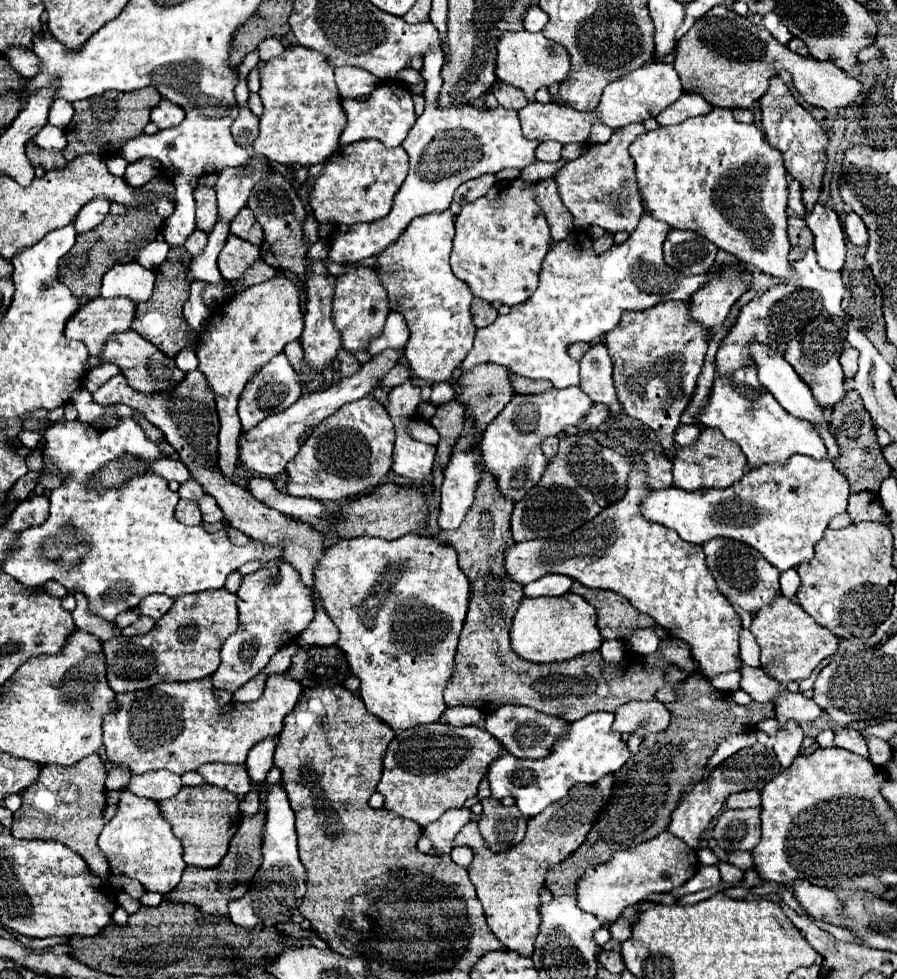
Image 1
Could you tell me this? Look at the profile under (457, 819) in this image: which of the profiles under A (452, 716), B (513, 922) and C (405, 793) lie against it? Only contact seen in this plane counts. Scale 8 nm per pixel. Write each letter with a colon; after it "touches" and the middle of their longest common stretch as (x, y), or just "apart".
A: apart
B: touches (458, 832)
C: touches (442, 814)

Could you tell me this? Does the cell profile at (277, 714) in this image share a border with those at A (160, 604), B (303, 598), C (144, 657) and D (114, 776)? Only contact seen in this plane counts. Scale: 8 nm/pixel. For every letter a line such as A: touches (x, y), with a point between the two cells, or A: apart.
A: apart
B: touches (212, 682)
C: touches (162, 682)
D: touches (122, 766)

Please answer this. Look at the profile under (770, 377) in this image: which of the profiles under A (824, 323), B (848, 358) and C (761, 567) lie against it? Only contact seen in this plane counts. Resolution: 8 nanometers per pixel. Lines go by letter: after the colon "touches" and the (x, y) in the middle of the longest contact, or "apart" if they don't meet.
A: touches (803, 382)
B: apart
C: apart

